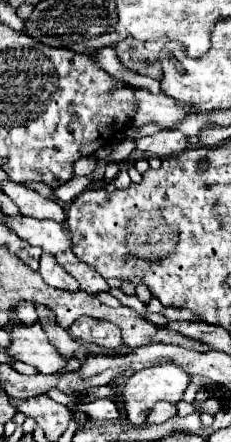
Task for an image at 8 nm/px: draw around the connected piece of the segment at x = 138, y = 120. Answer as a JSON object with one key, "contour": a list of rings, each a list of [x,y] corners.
{"contour":[[[134,89],[138,97],[138,109],[132,115],[132,125],[140,127],[146,123],[156,123],[162,129],[172,129],[180,125],[188,115],[200,113],[200,111],[186,111],[186,107],[178,107],[174,99],[166,95],[152,95],[144,89]]]}

